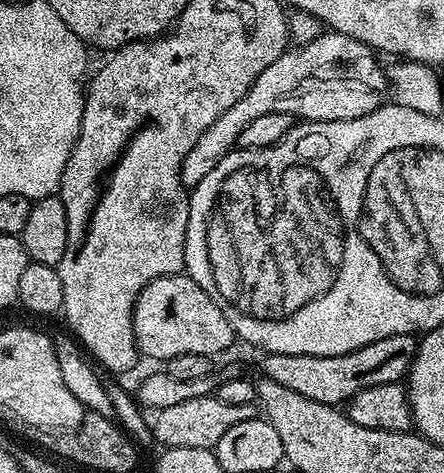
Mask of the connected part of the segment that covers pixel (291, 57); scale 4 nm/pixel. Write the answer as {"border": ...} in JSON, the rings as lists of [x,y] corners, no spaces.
{"border":[[[321,31],[315,39],[298,44],[295,48],[289,47],[283,55],[279,55],[279,59],[275,59],[275,63],[271,63],[271,67],[262,71],[255,83],[251,83],[247,95],[243,95],[243,99],[235,103],[235,107],[227,107],[227,111],[223,111],[223,115],[219,115],[219,119],[215,119],[215,123],[211,123],[211,127],[207,127],[203,135],[199,135],[195,147],[187,151],[181,164],[181,181],[184,185],[192,187],[203,183],[203,178],[217,166],[217,161],[227,156],[236,146],[237,137],[243,131],[243,127],[259,119],[259,115],[278,113],[291,115],[301,121],[342,121],[371,115],[371,111],[383,104],[381,92],[384,94],[387,89],[387,73],[383,65],[381,69],[380,63],[377,62],[378,54],[369,46],[342,33]]]}

